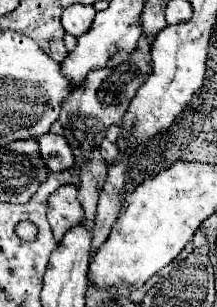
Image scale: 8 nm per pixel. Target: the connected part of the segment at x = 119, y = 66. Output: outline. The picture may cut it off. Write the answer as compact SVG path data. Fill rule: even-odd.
M146 40L144 44L138 46L136 52L132 54L116 54L112 62L108 62L106 68L92 70L88 74L84 86L76 88L64 102L62 102L62 112L60 112L60 124L64 128L64 138L68 140L72 154L76 158L76 168L80 168L80 184L78 184L78 200L84 208L86 222L88 226L94 224L96 216L96 202L100 196L100 190L106 180L106 164L100 156L100 138L110 126L120 126L124 112L128 110L130 100L134 98L136 90L142 86L144 78L152 72L152 62L150 62L150 42Z

